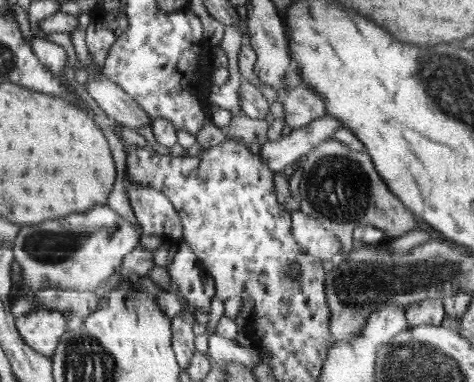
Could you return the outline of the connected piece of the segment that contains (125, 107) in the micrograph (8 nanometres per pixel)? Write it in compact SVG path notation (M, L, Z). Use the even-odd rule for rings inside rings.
M91 73L88 74L86 89L112 121L135 129L142 129L144 125L152 127L154 121L150 115L129 93L117 83L110 81L105 74L99 78L93 78Z

